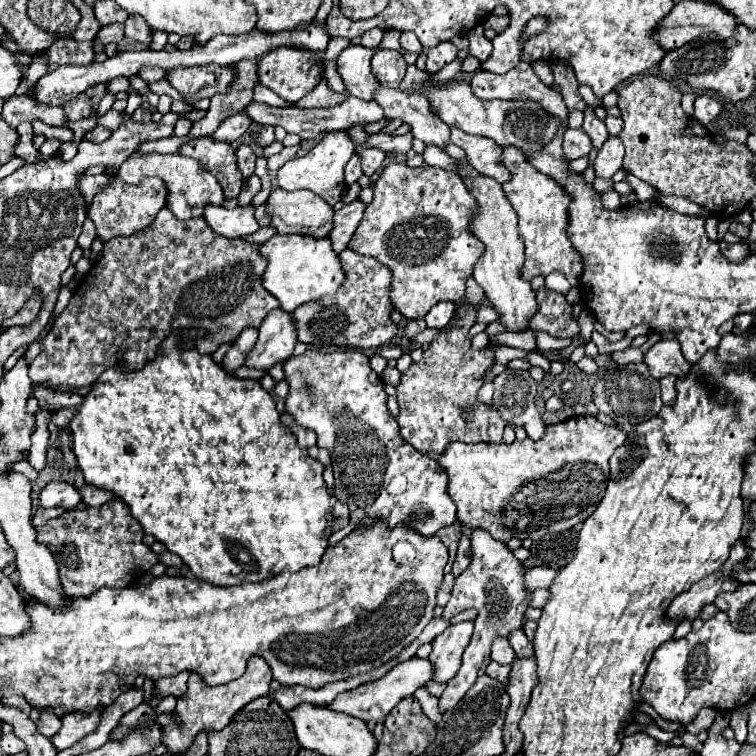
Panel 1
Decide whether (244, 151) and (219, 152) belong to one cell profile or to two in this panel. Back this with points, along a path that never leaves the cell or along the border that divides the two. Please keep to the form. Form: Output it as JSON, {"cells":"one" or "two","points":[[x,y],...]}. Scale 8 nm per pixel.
{"cells":"two","points":[[236,151],[237,167],[239,168],[239,171],[241,171],[241,173],[243,174],[244,180]]}

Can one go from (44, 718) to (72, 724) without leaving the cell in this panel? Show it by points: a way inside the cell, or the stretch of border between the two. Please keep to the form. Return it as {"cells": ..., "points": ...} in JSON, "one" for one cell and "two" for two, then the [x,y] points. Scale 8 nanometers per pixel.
{"cells":"two","points":[[50,738],[54,738],[55,733],[61,730],[61,718]]}

